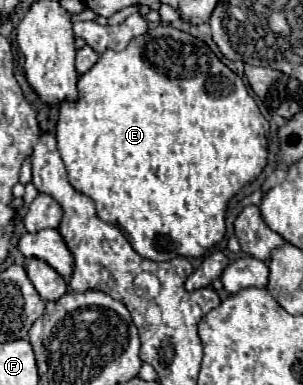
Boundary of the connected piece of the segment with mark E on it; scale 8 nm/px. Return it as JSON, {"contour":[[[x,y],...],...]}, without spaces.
{"contour":[[[161,24],[161,26],[151,28],[147,34],[133,38],[129,42],[129,46],[121,52],[105,50],[101,54],[101,58],[93,64],[93,68],[79,76],[77,88],[79,88],[77,102],[65,100],[61,104],[59,120],[57,120],[57,148],[59,148],[59,154],[65,162],[71,186],[95,202],[97,216],[101,220],[121,228],[123,236],[131,242],[133,250],[139,256],[153,260],[153,262],[173,260],[175,256],[199,258],[213,244],[221,242],[225,236],[225,208],[227,208],[229,198],[233,194],[237,194],[241,186],[251,182],[263,170],[263,166],[267,162],[265,134],[269,130],[269,122],[261,116],[261,112],[259,112],[255,100],[249,96],[243,80],[235,72],[231,72],[209,50],[209,46],[203,40],[199,40],[187,32],[181,32],[169,24]]]}

